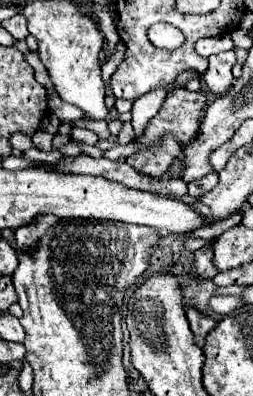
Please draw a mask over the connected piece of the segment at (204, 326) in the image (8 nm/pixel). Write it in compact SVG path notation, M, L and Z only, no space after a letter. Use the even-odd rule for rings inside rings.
M192 306L186 310L186 316L188 316L190 328L192 328L194 336L196 336L196 344L202 348L202 346L204 346L204 338L208 336L208 332L216 328L216 320L206 318L204 314L200 314L200 312L198 312L196 308L192 308Z

